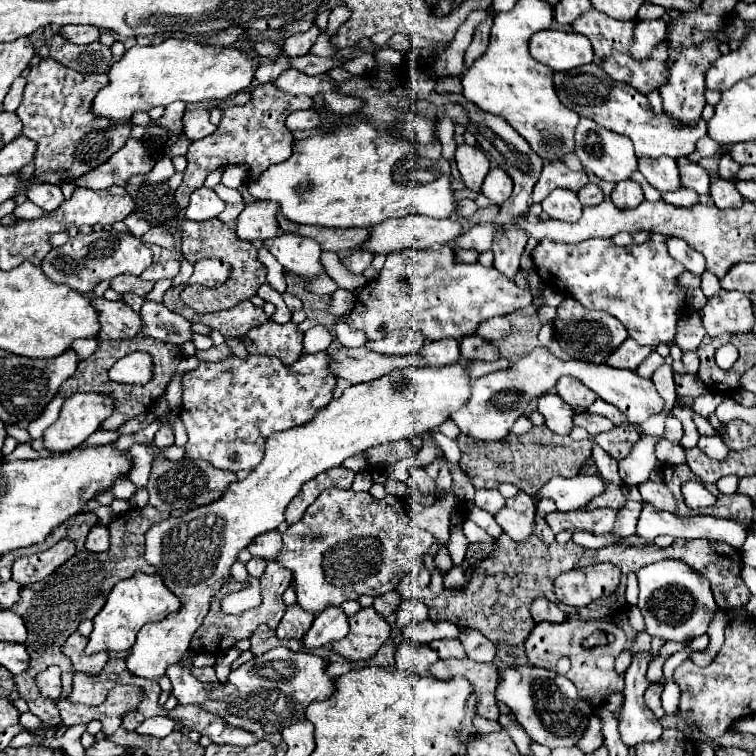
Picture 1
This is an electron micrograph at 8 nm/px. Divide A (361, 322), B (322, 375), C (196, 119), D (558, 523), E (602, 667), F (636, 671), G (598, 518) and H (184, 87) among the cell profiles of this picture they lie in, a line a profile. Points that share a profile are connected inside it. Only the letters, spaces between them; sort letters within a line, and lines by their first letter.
A
B
C
D G
E
F
H

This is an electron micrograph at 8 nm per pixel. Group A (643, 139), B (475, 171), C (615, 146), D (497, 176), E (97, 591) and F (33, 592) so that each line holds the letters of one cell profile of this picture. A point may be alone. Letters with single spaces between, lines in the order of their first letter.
A
B
C
D
E F

